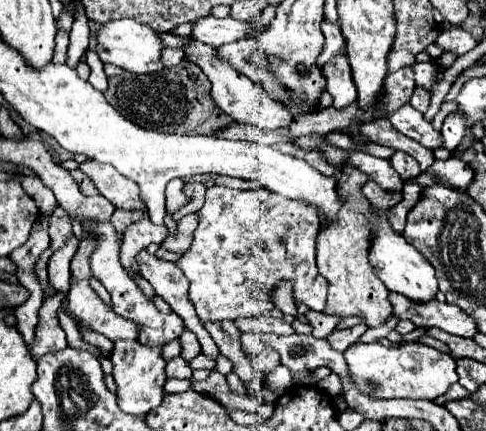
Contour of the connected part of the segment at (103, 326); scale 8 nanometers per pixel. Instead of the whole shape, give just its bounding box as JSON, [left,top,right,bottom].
[68,228,138,340]

